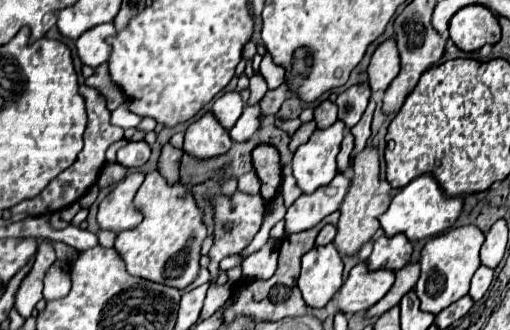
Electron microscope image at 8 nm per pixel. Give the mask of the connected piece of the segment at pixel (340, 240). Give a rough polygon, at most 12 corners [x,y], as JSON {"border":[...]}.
{"border":[[366,147],[340,207],[334,245],[342,255],[380,229],[390,205],[380,191],[380,159]]}

